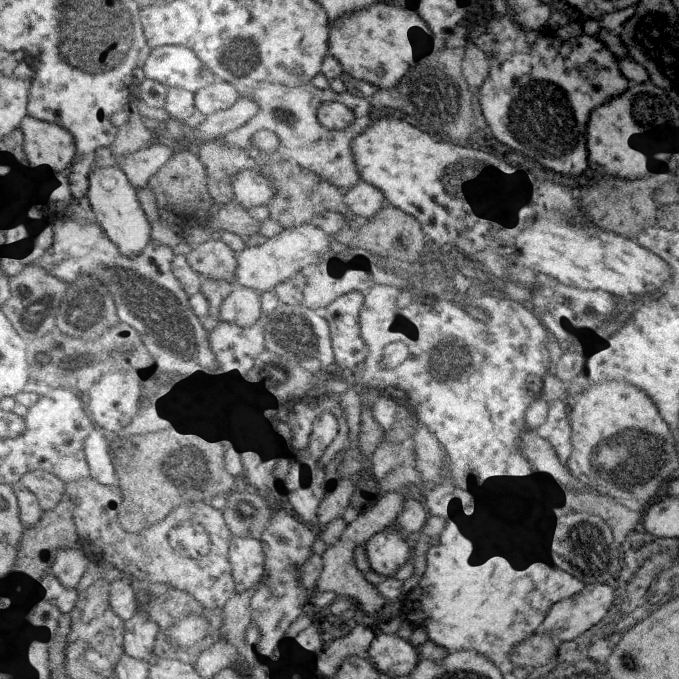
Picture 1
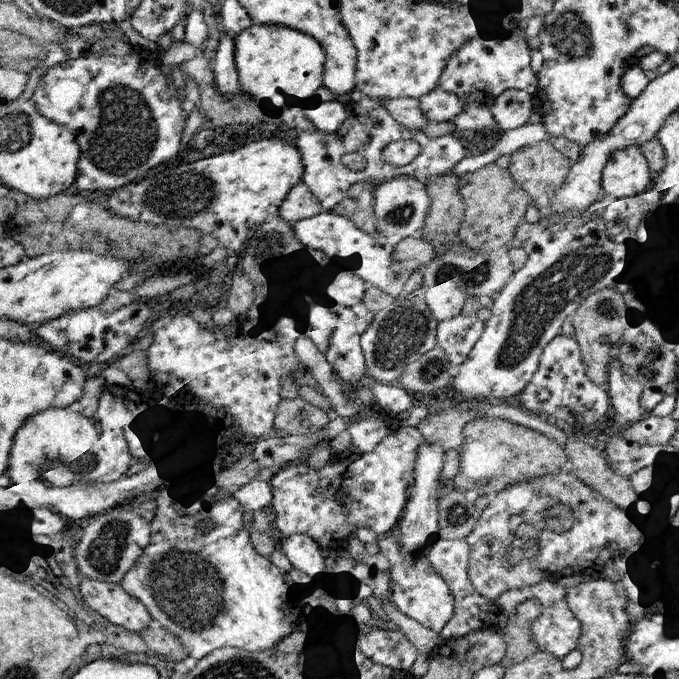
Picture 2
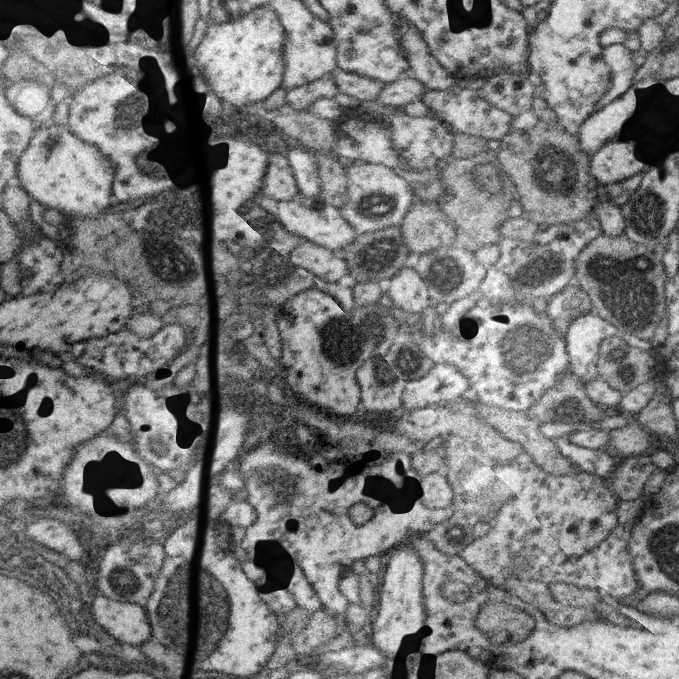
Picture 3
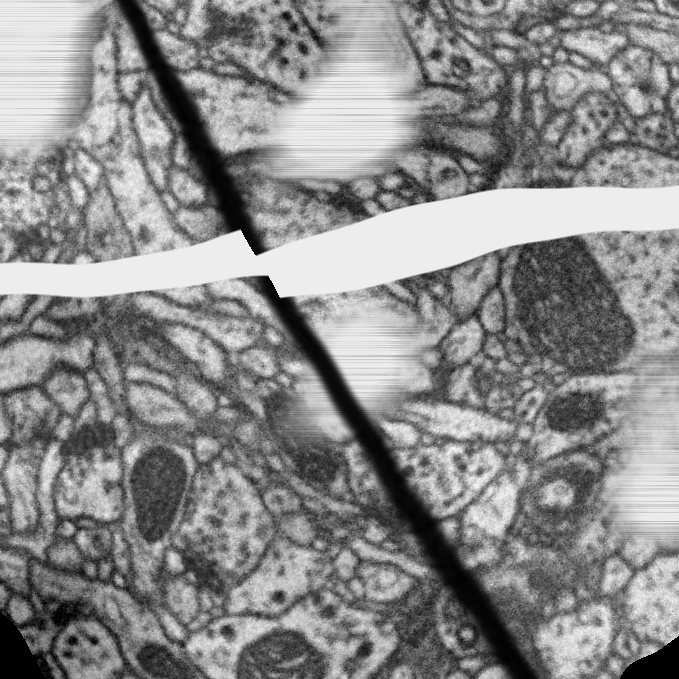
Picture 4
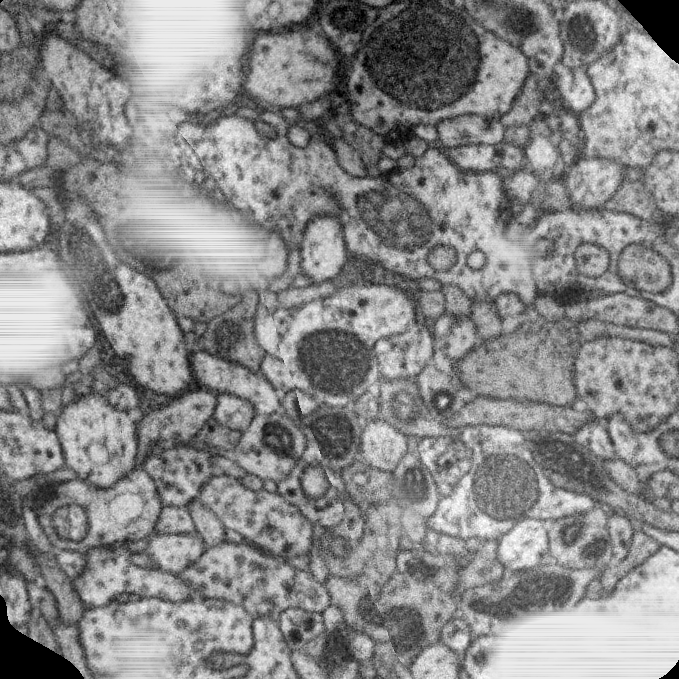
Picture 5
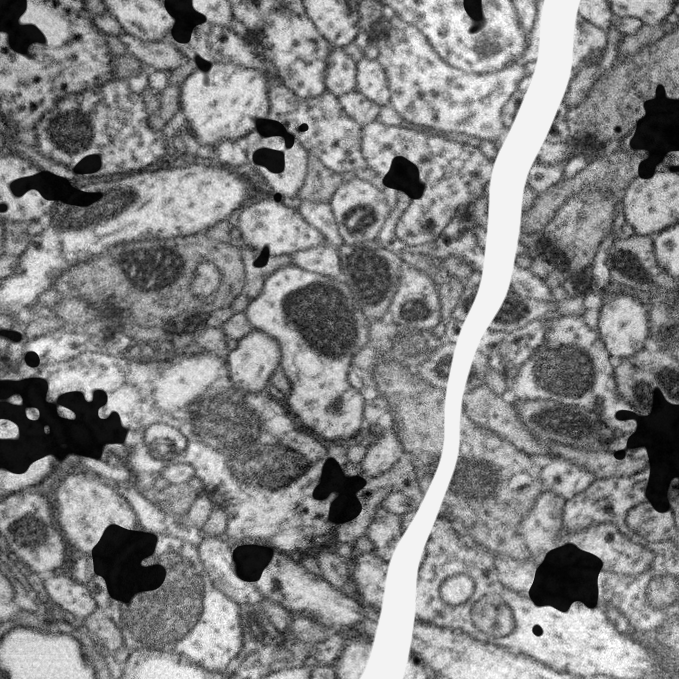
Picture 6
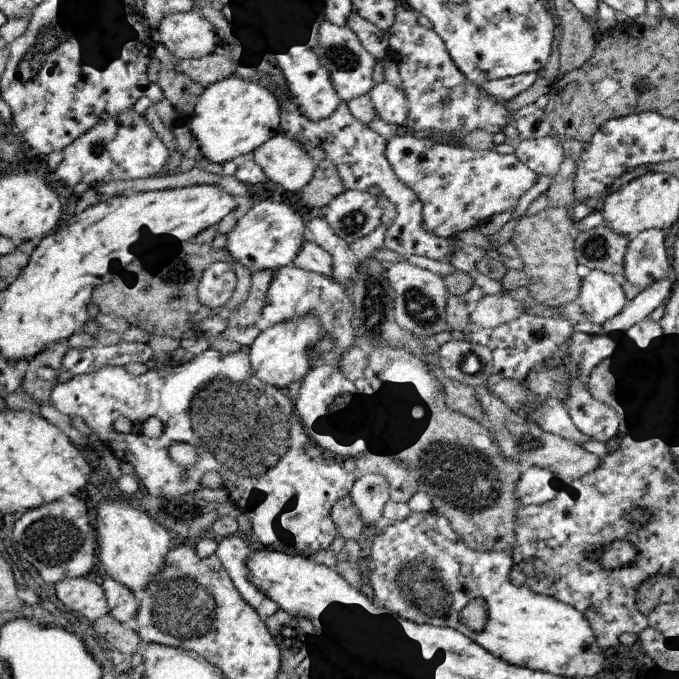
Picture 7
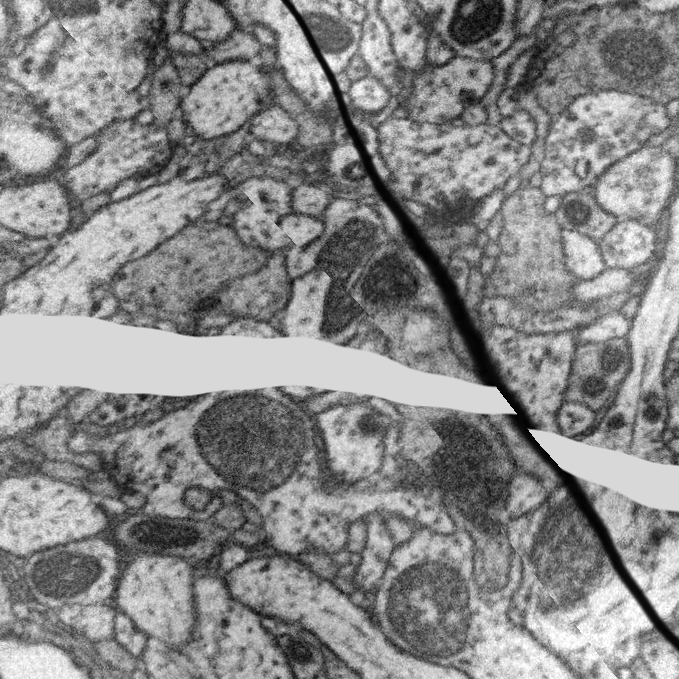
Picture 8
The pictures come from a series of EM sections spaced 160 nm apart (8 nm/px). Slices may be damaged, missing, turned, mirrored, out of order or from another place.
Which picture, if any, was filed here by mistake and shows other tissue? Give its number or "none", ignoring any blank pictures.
4

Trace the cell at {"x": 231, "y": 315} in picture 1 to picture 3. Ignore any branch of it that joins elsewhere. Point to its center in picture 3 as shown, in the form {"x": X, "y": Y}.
{"x": 408, "y": 290}

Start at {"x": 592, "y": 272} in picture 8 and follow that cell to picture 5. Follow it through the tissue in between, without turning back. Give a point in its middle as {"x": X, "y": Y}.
{"x": 523, "y": 546}

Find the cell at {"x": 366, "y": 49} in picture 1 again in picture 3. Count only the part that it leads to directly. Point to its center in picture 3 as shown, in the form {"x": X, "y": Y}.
{"x": 242, "y": 61}

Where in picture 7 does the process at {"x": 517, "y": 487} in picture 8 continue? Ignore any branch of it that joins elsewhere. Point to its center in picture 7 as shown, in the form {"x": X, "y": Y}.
{"x": 537, "y": 486}

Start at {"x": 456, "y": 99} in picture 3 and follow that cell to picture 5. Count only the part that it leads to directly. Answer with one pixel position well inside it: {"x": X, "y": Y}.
{"x": 265, "y": 586}

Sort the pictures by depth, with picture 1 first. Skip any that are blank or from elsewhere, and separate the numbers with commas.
1, 2, 3, 5, 6, 7, 8

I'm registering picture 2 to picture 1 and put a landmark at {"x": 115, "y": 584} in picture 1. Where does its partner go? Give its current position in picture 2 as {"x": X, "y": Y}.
{"x": 574, "y": 578}

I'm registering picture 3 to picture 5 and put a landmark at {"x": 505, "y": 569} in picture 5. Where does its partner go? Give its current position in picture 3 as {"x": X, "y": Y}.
{"x": 586, "y": 294}

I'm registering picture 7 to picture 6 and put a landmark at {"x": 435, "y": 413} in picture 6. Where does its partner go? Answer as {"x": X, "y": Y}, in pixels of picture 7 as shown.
{"x": 441, "y": 415}

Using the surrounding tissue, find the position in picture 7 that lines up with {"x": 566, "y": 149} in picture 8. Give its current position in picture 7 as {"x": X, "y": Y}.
{"x": 582, "y": 173}

